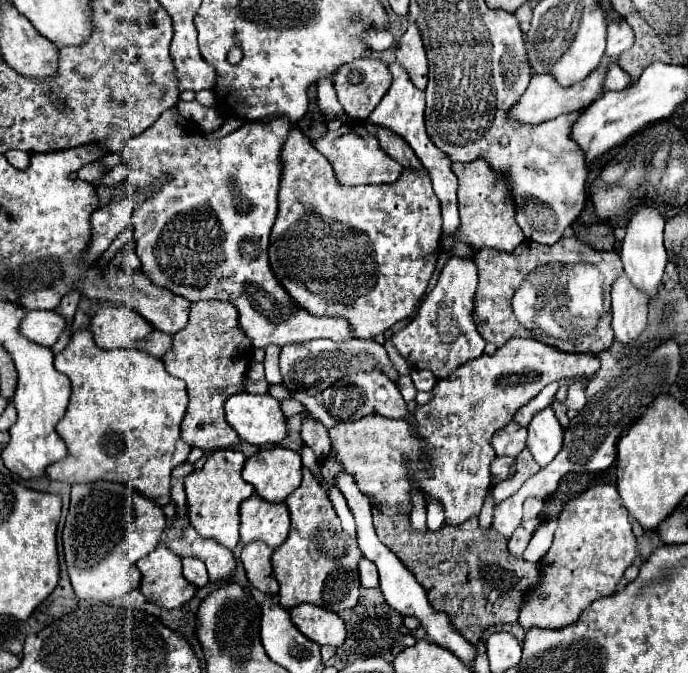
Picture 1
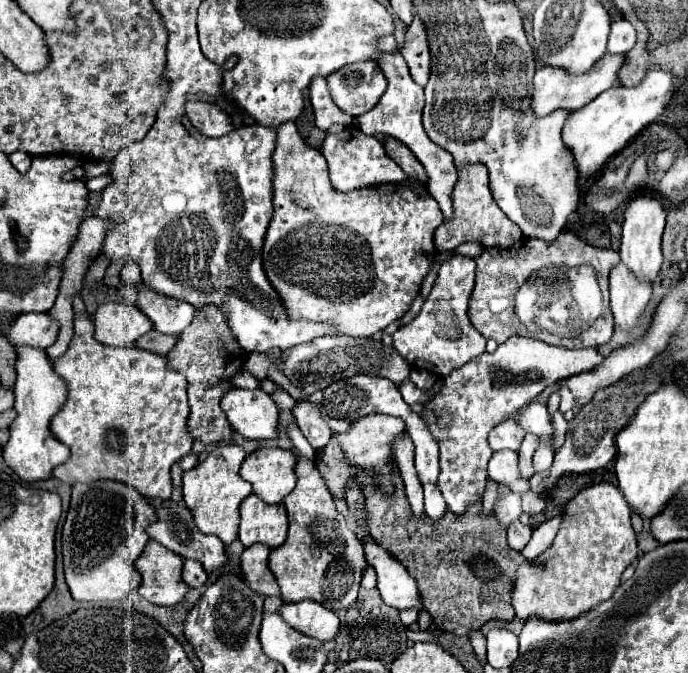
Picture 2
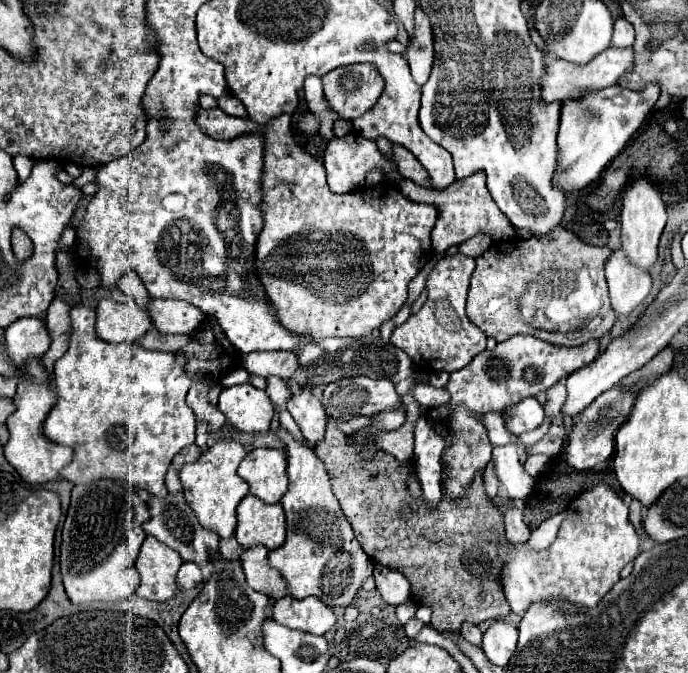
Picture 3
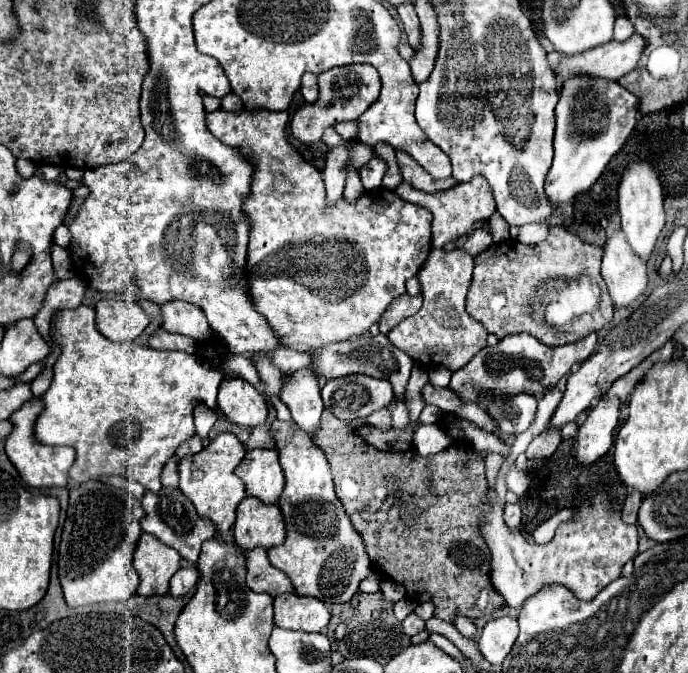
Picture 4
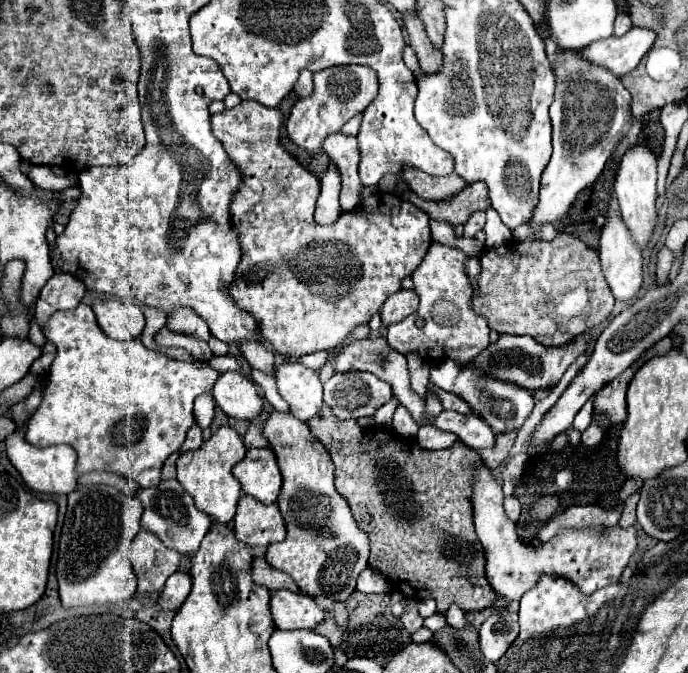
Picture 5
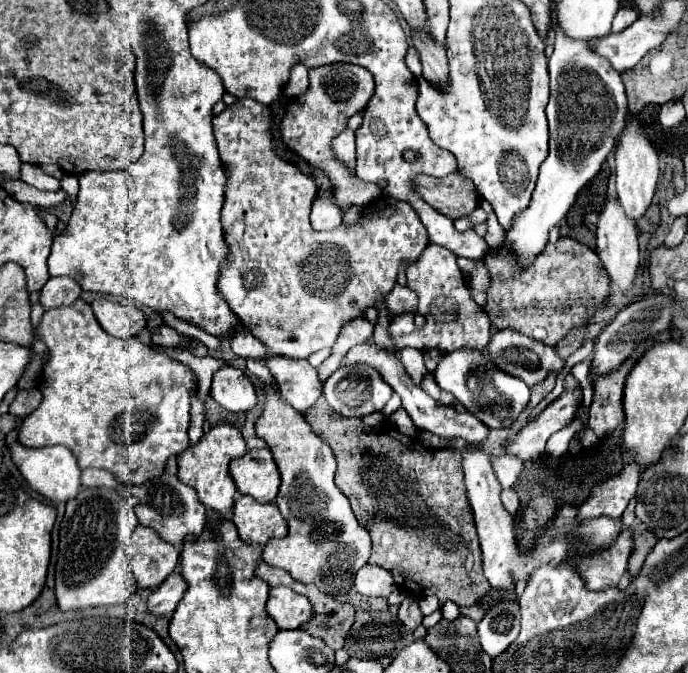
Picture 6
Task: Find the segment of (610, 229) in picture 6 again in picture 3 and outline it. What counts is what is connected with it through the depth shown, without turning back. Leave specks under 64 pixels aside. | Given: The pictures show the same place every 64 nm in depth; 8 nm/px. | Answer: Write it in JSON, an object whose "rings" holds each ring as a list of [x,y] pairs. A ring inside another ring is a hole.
{"rings":[[[622,246],[612,250],[606,260],[604,272],[610,288],[612,308],[620,316],[628,316],[650,292],[650,274],[642,272],[642,268],[634,268],[630,260],[626,260]]]}

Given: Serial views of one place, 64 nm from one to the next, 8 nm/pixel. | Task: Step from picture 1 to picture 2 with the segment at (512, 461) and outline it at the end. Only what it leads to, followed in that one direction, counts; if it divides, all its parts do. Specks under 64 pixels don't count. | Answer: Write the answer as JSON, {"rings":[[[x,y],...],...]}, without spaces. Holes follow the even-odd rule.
{"rings":[[[498,450],[492,456],[492,462],[488,464],[488,476],[496,480],[498,484],[504,484],[510,488],[510,492],[516,492],[524,496],[530,492],[530,480],[524,478],[518,470],[518,452],[514,450]]]}

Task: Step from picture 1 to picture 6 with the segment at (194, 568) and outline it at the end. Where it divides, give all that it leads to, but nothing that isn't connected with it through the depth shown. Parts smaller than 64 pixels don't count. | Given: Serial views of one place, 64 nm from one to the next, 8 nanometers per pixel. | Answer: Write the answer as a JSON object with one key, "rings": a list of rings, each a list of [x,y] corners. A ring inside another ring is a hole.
{"rings":[[[172,572],[152,594],[148,596],[148,612],[154,616],[172,618],[176,604],[180,602],[182,594],[186,590],[186,582],[178,572]]]}

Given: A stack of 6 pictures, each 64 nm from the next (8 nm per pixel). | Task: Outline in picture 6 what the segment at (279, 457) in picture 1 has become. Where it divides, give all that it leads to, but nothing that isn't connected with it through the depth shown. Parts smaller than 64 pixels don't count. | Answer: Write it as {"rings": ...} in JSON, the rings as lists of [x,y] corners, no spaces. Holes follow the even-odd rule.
{"rings":[[[268,448],[248,450],[244,456],[230,462],[230,476],[240,494],[250,494],[266,504],[274,502],[280,486],[280,474]]]}

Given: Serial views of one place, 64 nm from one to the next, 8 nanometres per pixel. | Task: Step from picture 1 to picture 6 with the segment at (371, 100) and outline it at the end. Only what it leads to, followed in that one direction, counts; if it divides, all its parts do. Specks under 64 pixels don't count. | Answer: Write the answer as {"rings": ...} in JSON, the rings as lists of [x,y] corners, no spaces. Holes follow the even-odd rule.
{"rings":[[[326,64],[322,68],[308,70],[308,80],[310,80],[308,90],[302,96],[290,100],[286,106],[286,114],[282,116],[278,128],[280,138],[290,150],[294,150],[308,164],[320,168],[328,176],[334,188],[332,196],[336,200],[336,206],[342,212],[346,212],[354,204],[370,204],[378,194],[382,194],[380,186],[358,180],[358,176],[350,176],[350,172],[346,172],[346,168],[342,168],[338,160],[334,160],[334,152],[330,152],[330,144],[334,136],[338,136],[346,128],[350,116],[354,116],[368,104],[370,96],[374,94],[374,78],[362,66]]]}

